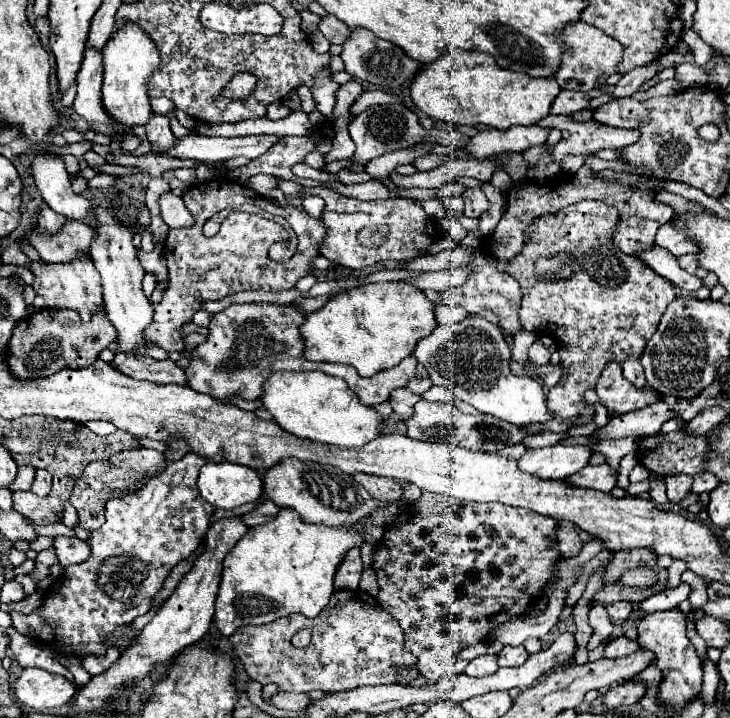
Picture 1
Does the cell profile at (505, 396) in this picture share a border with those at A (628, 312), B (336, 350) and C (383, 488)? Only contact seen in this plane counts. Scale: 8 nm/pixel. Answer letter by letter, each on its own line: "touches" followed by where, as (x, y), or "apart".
A: touches (548, 404)
B: touches (421, 339)
C: apart

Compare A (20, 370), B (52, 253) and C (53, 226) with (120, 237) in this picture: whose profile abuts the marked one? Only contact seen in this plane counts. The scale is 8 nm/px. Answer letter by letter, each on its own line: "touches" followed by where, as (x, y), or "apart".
A: touches (111, 323)
B: touches (93, 237)
C: apart

